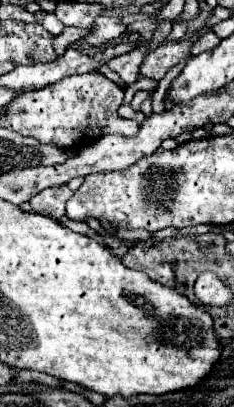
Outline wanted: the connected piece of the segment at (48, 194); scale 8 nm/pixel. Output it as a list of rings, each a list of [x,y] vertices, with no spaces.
[[[55,186],[55,188],[47,188],[41,190],[39,194],[33,196],[33,200],[29,200],[31,210],[33,212],[41,212],[41,214],[49,214],[55,220],[61,220],[65,216],[65,202],[73,196],[73,192],[69,190],[69,186]]]

